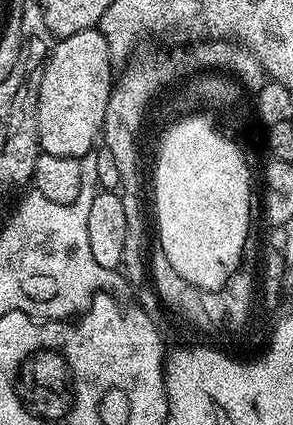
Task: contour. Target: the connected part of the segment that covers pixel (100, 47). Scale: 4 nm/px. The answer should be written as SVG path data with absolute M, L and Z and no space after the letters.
M96 27L65 35L49 50L38 75L36 89L36 137L40 140L43 154L80 159L97 146L95 143L102 135L106 105L112 96L114 73L110 71L110 65L112 59L106 39Z

